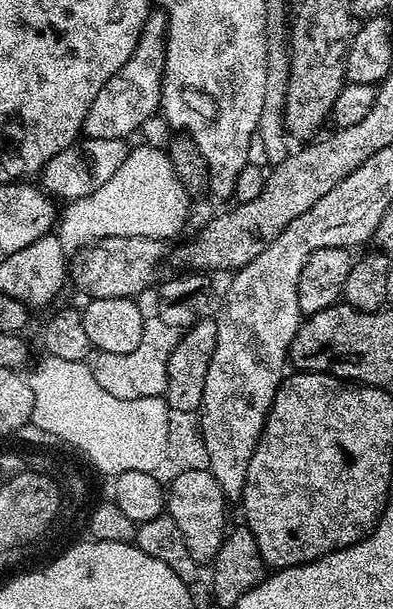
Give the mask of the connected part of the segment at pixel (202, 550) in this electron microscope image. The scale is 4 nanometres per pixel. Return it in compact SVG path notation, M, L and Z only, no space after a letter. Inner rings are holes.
M191 469L190 472L179 473L167 484L166 513L174 517L178 530L186 540L186 549L196 563L211 564L218 549L222 549L222 541L226 534L224 522L228 519L227 506L229 507L229 504L222 493L222 485L214 481L208 470Z

